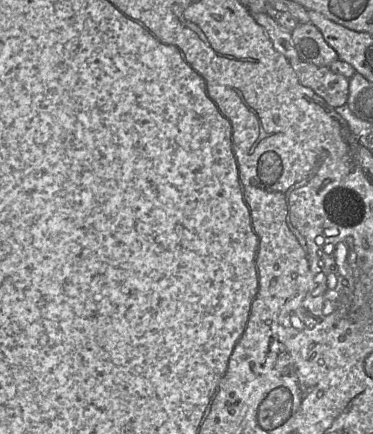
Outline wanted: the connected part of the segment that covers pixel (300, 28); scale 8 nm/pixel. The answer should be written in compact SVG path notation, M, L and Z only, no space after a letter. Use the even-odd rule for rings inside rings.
M311 22L298 23L291 32L292 43L302 61L316 66L329 66L339 59L336 51L325 41L319 29Z

